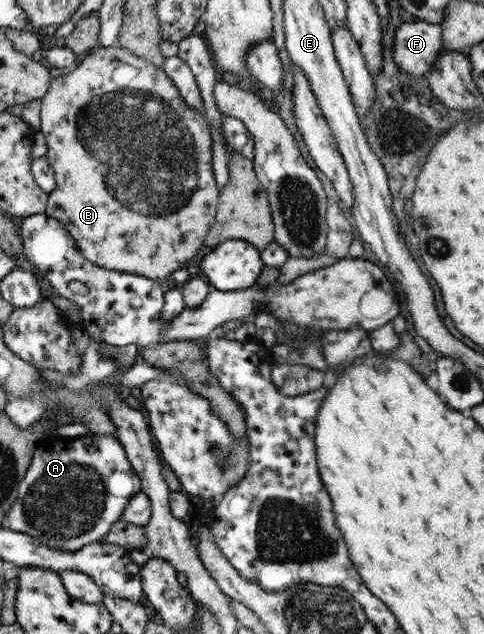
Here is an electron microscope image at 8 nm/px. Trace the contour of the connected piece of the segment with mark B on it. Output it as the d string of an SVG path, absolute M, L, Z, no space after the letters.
M118 45L92 50L90 53L87 53L81 57L81 63L74 70L50 81L50 87L46 92L46 95L41 97L41 123L39 132L44 134L44 137L46 138L48 152L46 153L45 157L46 161L50 163L50 167L53 170L56 183L56 189L47 194L47 206L45 213L48 215L48 217L54 217L54 219L58 219L58 221L60 221L60 223L69 231L76 244L78 245L78 248L81 251L81 255L85 259L92 261L92 263L95 263L97 266L102 266L104 269L132 273L139 275L140 277L144 276L151 280L160 281L174 273L174 271L178 271L178 269L182 268L186 263L188 263L188 261L192 261L192 259L198 255L198 252L202 249L202 246L205 245L206 235L208 235L208 231L210 231L210 225L212 225L212 222L214 221L219 202L219 189L215 181L212 165L213 138L211 137L209 123L207 122L205 115L203 115L200 110L197 110L194 107L189 107L187 105L186 100L180 96L180 90L178 90L178 86L173 83L172 78L170 78L169 74L167 74L162 68L154 66L152 62L138 57L136 54L132 54L132 52L126 48L118 47Z

